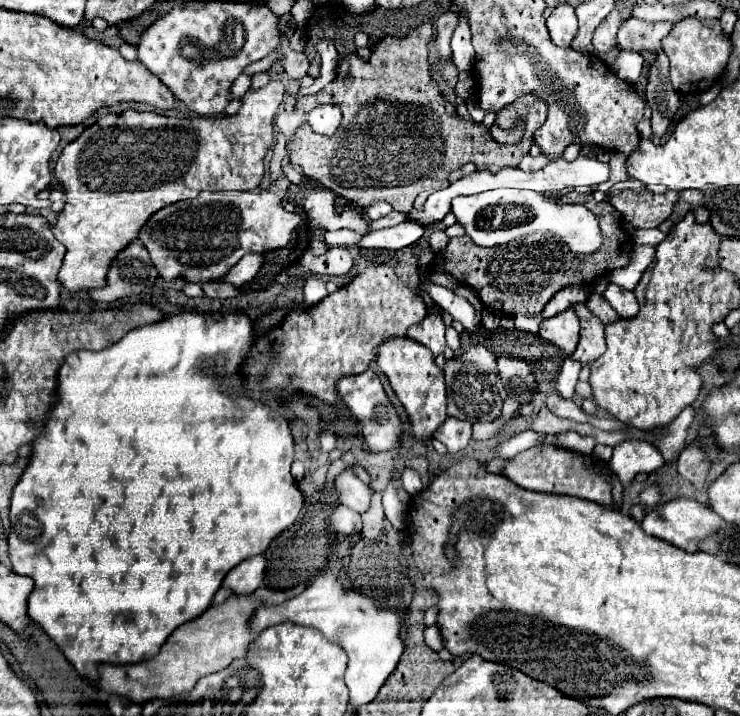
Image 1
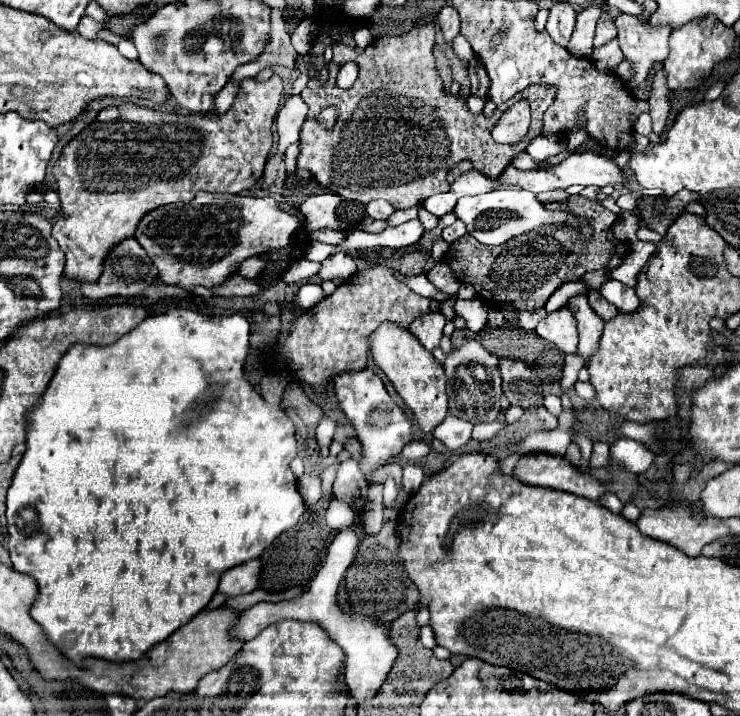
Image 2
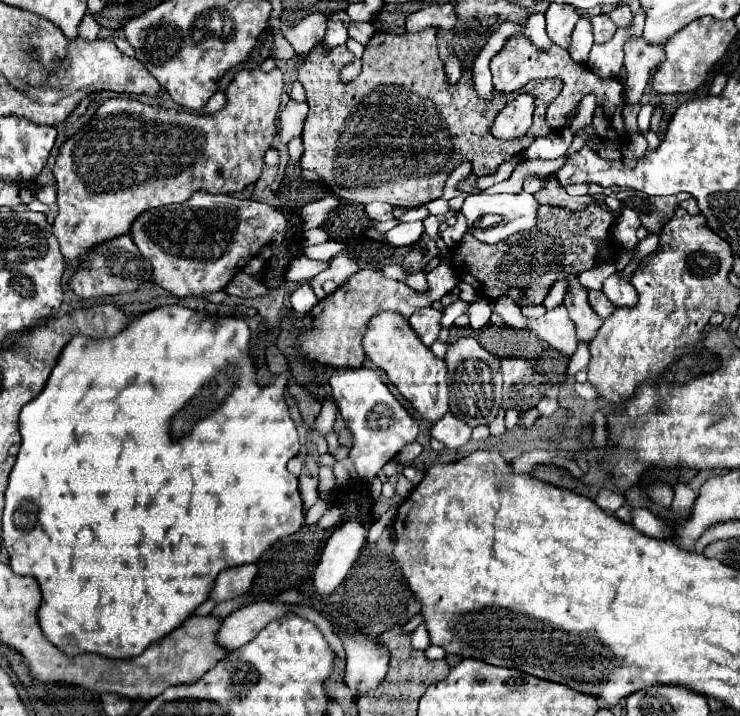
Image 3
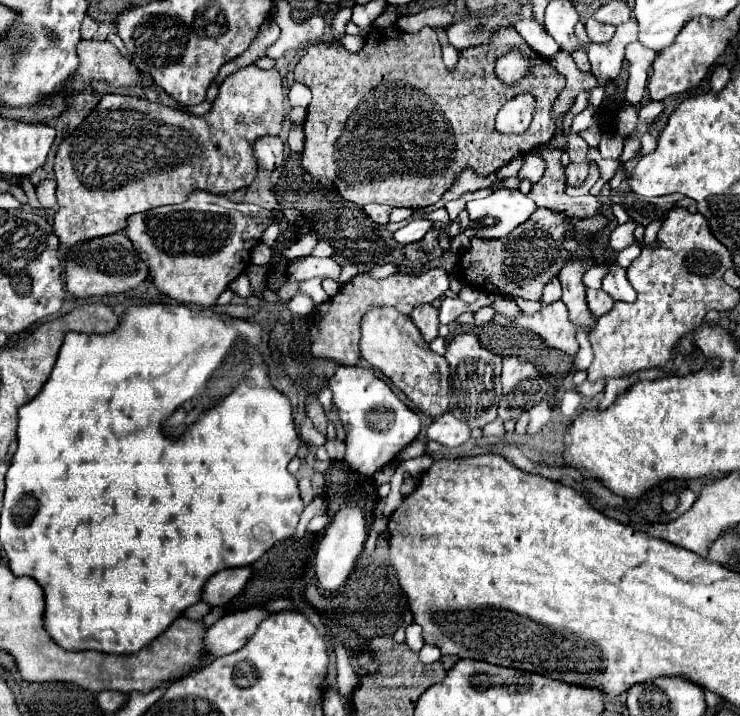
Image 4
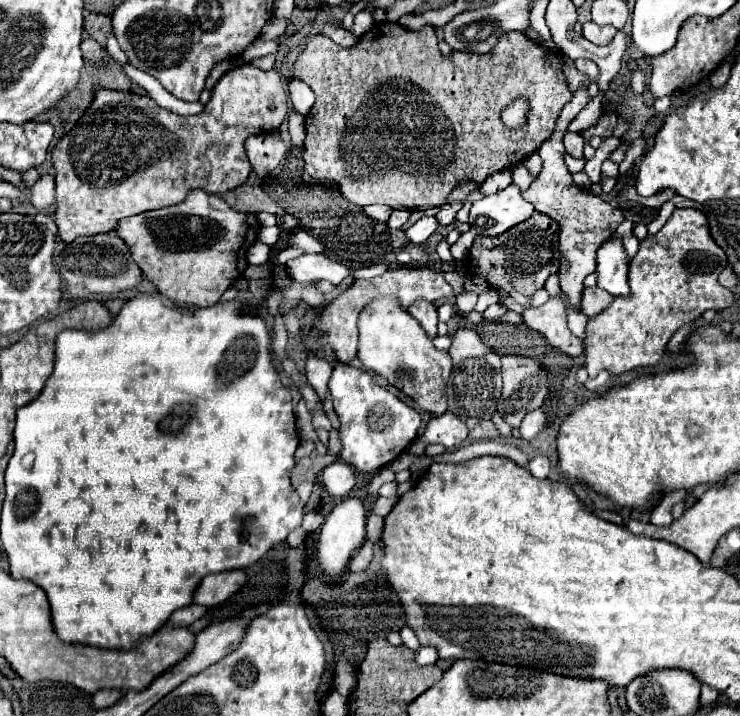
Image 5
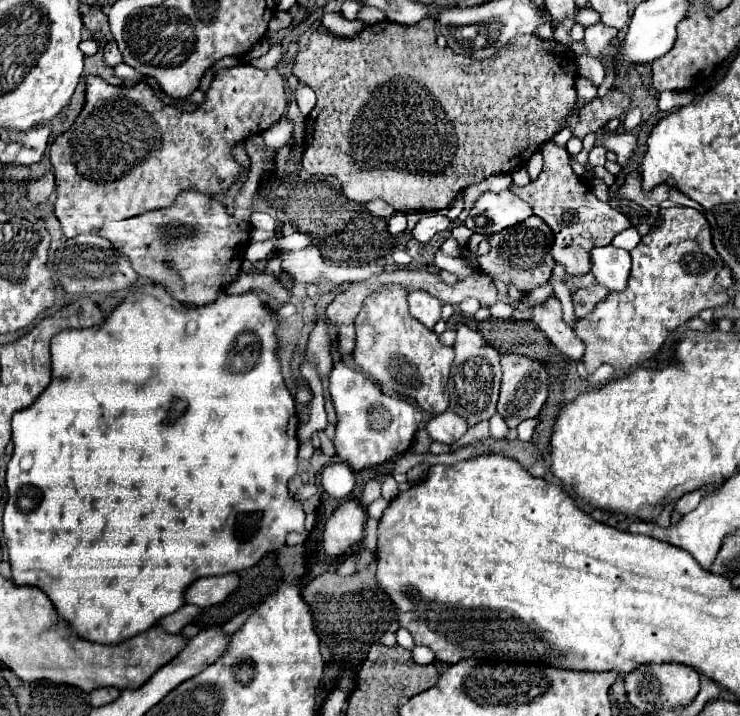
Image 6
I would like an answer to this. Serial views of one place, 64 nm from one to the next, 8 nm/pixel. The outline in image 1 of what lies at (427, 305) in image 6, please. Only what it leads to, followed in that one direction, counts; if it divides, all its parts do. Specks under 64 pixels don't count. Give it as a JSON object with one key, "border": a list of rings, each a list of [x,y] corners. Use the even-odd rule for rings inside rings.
{"border":[[[428,314],[418,324],[412,324],[408,328],[408,336],[420,344],[424,344],[430,352],[440,354],[444,352],[446,340],[444,340],[444,320],[440,314]]]}

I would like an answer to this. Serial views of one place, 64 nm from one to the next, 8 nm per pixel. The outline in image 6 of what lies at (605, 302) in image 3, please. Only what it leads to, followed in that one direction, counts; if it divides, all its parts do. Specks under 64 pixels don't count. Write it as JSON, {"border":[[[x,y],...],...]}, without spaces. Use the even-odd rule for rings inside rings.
{"border":[[[594,284],[592,288],[582,288],[582,290],[576,290],[572,294],[572,302],[574,302],[574,314],[578,318],[586,316],[600,300],[604,300],[608,294],[608,288],[600,286],[600,284]]]}

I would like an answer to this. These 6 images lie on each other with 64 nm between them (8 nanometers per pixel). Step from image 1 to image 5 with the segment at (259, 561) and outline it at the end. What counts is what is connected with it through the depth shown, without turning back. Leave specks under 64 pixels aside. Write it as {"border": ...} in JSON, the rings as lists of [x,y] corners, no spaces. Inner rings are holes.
{"border":[[[230,570],[230,572],[220,572],[220,574],[210,574],[198,584],[194,590],[194,604],[200,606],[218,606],[222,604],[228,596],[240,590],[244,584],[246,576],[242,570]]]}

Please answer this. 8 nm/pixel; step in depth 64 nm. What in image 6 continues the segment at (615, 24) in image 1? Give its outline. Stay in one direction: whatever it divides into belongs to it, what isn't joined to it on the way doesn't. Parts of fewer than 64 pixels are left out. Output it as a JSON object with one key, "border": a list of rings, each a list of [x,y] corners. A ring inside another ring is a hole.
{"border":[[[594,24],[588,26],[584,32],[584,46],[586,46],[586,56],[590,58],[600,58],[600,54],[604,52],[604,48],[610,44],[612,36],[616,34],[616,28],[610,28],[606,24]]]}

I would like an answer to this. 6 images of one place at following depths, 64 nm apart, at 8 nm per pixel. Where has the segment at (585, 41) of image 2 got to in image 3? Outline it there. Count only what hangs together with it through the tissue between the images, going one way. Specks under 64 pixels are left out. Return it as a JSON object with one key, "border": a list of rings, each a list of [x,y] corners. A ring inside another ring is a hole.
{"border":[[[582,16],[578,20],[572,36],[571,36],[570,56],[574,62],[578,64],[586,64],[588,62],[588,54],[593,46],[594,38],[592,30],[590,30],[590,22],[588,22],[588,16]]]}

